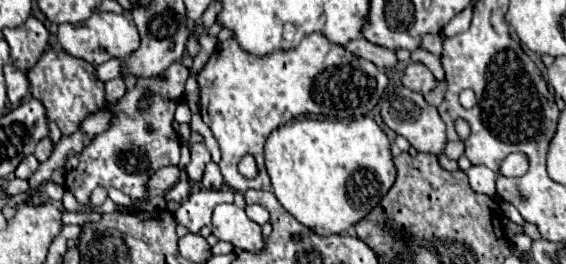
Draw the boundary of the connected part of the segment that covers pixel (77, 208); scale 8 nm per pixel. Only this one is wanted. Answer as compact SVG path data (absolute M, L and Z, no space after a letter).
M64 188L64 195L62 198L63 206L64 208L69 212L76 212L76 213L82 213L82 212L96 212L99 211L99 209L95 207L91 207L90 204L81 204L77 202L76 198L72 195L71 192L68 192L66 188Z

